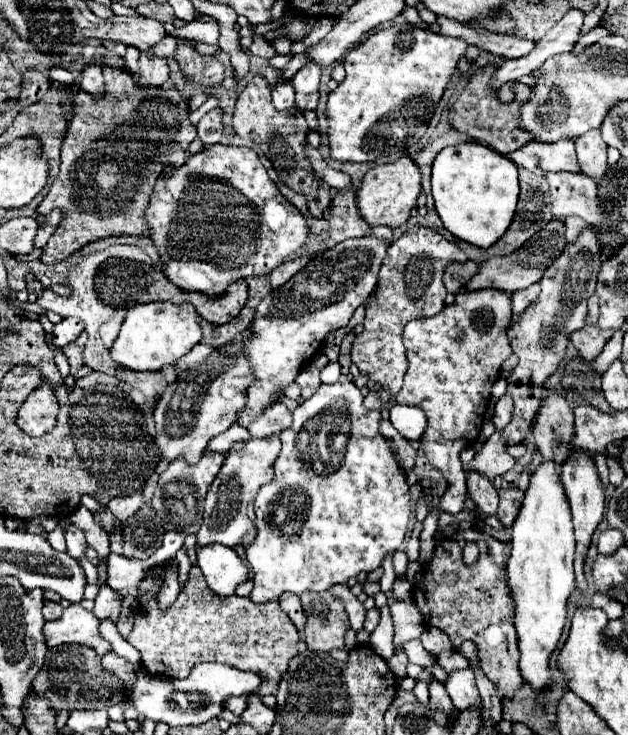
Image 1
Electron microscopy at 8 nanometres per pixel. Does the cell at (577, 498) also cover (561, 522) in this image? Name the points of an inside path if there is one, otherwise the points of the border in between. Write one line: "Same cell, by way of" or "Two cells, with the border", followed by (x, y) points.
Two cells, with the border (561, 466), (560, 479), (563, 481), (564, 493), (571, 509), (575, 537), (573, 568), (577, 590)

